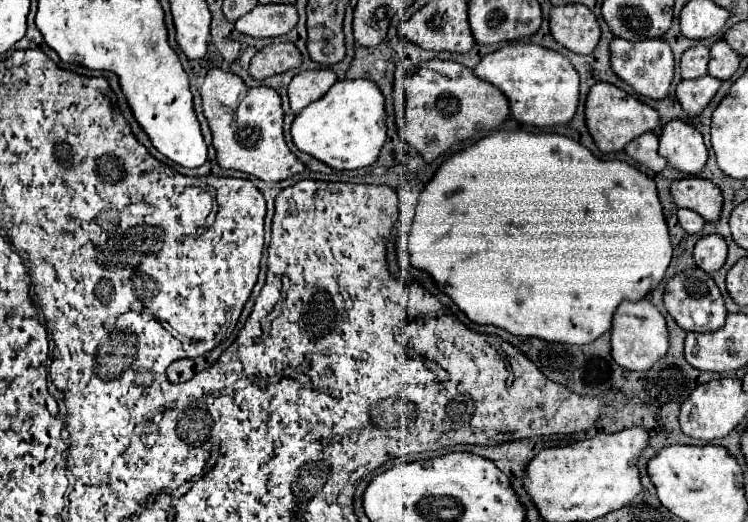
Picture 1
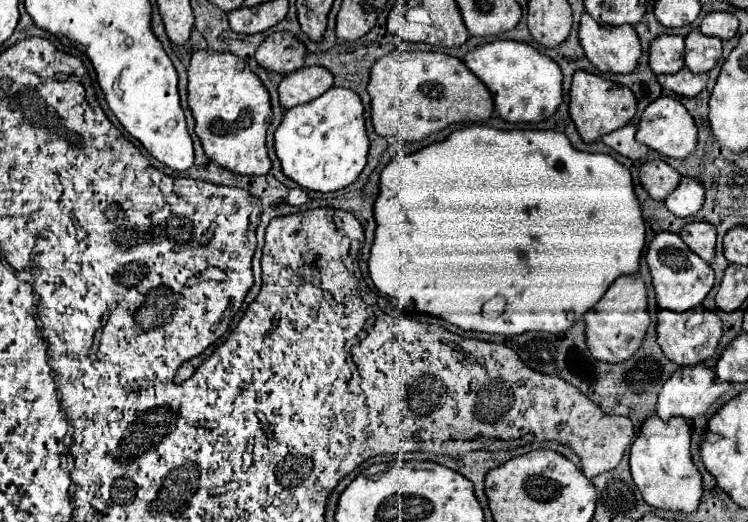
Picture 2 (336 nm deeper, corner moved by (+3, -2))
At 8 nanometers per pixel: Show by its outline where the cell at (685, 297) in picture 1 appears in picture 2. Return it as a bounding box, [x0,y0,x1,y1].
[646,231,714,313]

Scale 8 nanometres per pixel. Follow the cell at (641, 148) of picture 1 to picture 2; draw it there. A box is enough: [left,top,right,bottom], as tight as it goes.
[602,125,648,161]

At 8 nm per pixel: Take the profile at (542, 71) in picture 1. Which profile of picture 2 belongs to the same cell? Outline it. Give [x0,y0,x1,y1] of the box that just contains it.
[464,41,562,123]

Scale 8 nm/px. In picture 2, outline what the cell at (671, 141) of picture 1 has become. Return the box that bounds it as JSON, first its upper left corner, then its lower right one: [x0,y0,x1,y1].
[636,97,698,159]

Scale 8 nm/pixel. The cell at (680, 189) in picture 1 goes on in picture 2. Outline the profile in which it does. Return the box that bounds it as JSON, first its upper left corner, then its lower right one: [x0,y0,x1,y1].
[640,159,682,201]

